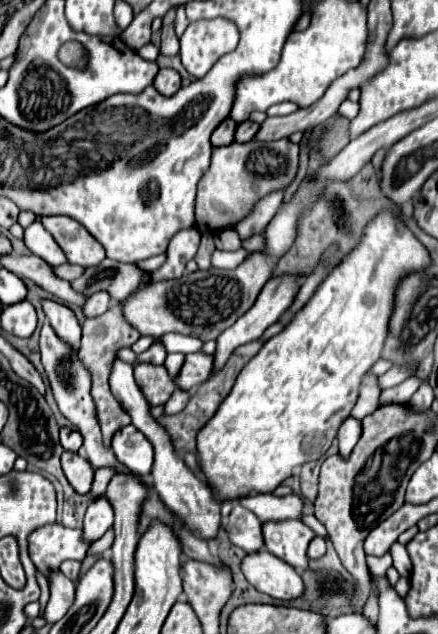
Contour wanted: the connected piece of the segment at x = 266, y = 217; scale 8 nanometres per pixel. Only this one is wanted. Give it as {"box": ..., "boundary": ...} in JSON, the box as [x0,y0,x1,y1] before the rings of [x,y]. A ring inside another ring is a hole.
{"box":[237,192,283,240],"boundary":[[[273,192],[269,196],[265,196],[265,200],[261,200],[261,204],[257,204],[257,208],[237,224],[237,234],[241,240],[247,240],[255,234],[261,234],[265,230],[265,226],[269,224],[269,220],[273,218],[273,212],[277,212],[279,204],[283,200],[283,192]]]}

